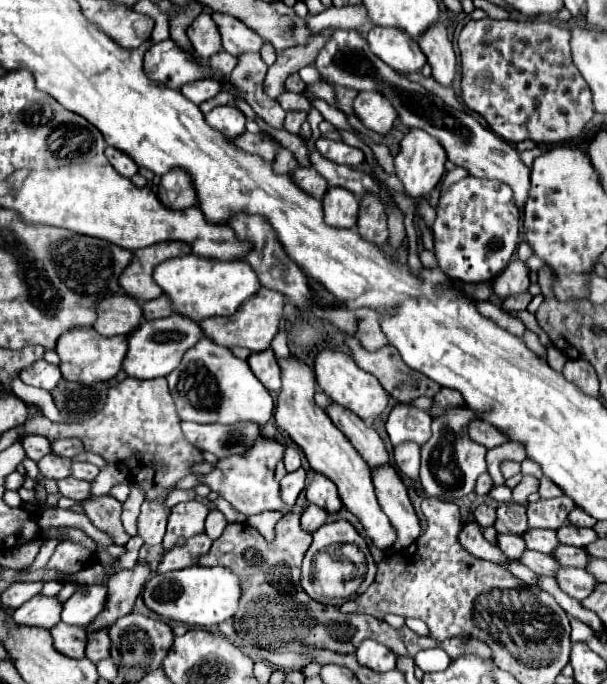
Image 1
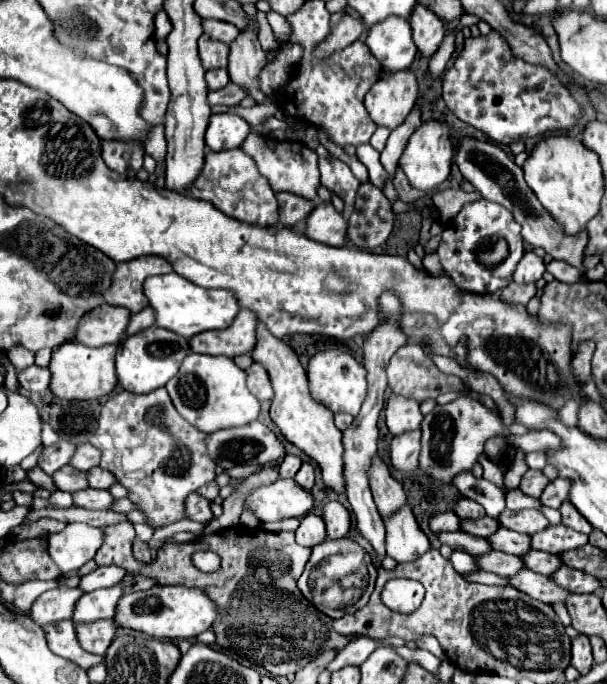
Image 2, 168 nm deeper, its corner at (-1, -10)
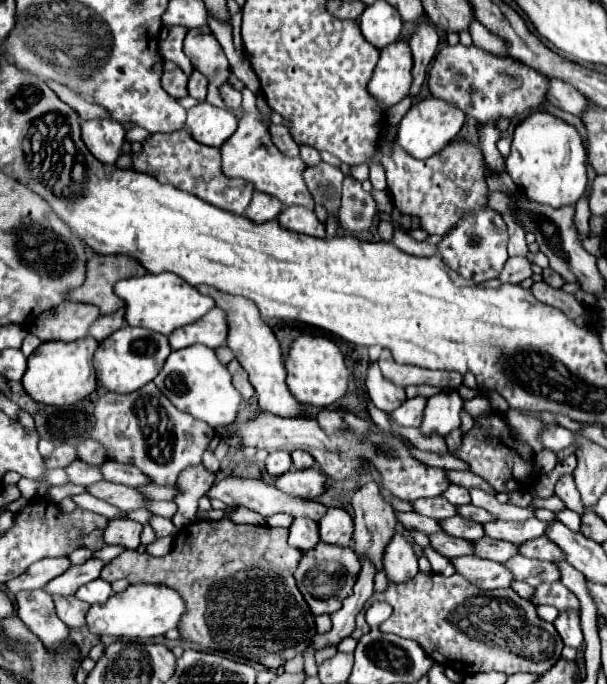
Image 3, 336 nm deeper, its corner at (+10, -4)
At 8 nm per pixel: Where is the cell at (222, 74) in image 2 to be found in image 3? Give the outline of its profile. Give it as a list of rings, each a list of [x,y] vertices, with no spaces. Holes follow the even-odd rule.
[[[193,69],[191,77],[189,77],[189,85],[187,85],[187,91],[191,97],[199,99],[199,101],[205,101],[205,95],[207,95],[207,77],[203,73],[199,73],[197,69]]]

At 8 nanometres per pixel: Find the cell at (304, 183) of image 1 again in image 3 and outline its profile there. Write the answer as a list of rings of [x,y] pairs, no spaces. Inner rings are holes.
[[[255,191],[253,195],[253,201],[247,209],[247,215],[251,221],[257,221],[257,223],[263,223],[263,221],[269,221],[269,219],[277,219],[277,215],[283,211],[283,203],[271,195],[265,195],[261,191]]]

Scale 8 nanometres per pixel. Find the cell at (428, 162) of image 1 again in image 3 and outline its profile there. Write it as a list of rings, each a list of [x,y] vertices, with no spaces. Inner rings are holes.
[[[421,99],[411,105],[411,109],[405,113],[405,117],[399,123],[399,133],[397,133],[397,145],[411,155],[413,159],[429,159],[445,149],[451,139],[459,133],[459,129],[465,123],[465,113],[453,109],[453,105],[441,101],[441,99]]]

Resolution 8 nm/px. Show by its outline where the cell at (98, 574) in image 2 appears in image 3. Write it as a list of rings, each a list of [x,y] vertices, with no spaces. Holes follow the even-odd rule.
[[[105,545],[100,551],[94,552],[93,559],[101,559],[103,563],[108,564],[119,553],[123,552],[123,547],[117,545]]]

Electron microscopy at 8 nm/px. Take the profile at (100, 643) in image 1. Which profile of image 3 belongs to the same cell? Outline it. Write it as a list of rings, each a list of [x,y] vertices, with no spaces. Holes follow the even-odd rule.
[[[55,597],[55,609],[59,619],[69,629],[85,627],[85,615],[89,611],[89,605],[85,605],[83,601],[77,601],[77,597]]]

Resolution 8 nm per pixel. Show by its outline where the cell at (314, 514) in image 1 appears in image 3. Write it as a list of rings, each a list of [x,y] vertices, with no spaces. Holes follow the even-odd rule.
[[[301,517],[295,519],[289,527],[289,545],[307,551],[313,549],[313,545],[319,543],[319,527],[313,519],[309,517]]]

